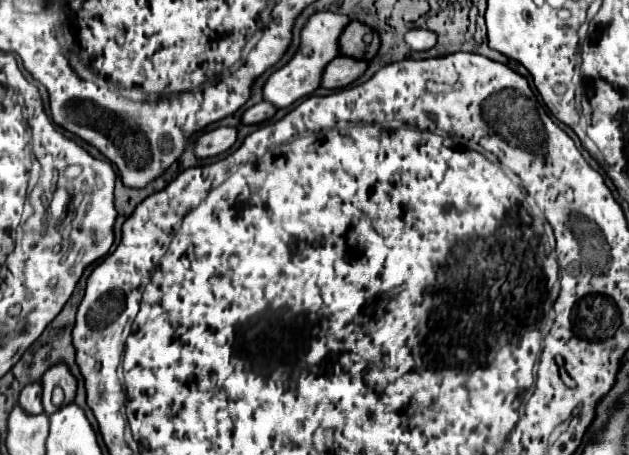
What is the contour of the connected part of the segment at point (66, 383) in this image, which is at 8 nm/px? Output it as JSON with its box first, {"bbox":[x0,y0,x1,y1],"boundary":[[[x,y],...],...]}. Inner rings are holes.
{"bbox":[41,364,77,414],"boundary":[[[57,364],[53,368],[49,368],[45,374],[43,374],[43,380],[41,380],[41,386],[43,386],[43,408],[45,408],[45,414],[53,414],[53,410],[57,410],[53,404],[51,404],[51,394],[53,394],[53,388],[55,386],[61,386],[63,392],[65,392],[65,404],[73,402],[75,400],[75,390],[77,390],[77,380],[73,378],[73,374],[69,372],[69,368],[65,364]]]}

